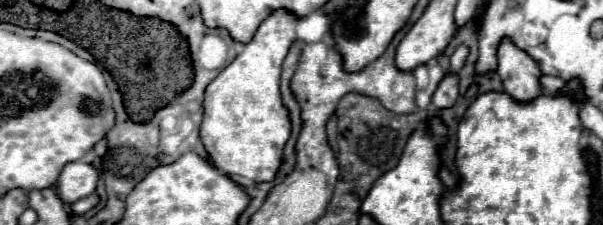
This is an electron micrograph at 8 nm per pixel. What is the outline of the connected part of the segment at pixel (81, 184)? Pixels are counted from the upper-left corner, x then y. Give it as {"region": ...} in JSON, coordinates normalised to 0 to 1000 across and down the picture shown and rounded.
{"region":[[[116,720],[106,738],[96,791],[100,889],[119,907],[133,880],[149,871],[163,818],[163,756],[143,720]]]}

